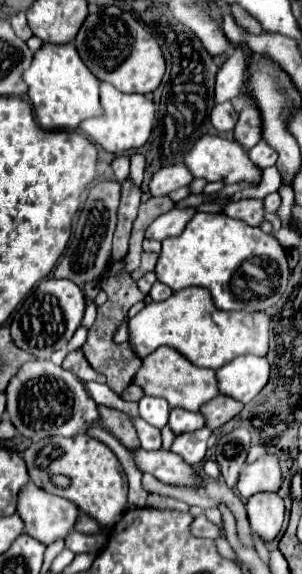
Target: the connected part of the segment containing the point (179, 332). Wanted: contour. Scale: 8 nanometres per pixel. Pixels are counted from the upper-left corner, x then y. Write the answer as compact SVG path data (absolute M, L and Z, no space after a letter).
M182 289L172 293L166 301L148 303L138 315L128 321L130 327L130 345L138 357L146 357L162 345L174 347L188 361L198 367L220 369L232 359L252 353L268 353L268 335L270 319L266 313L240 313L240 311L222 311L212 305L212 295L208 289Z

